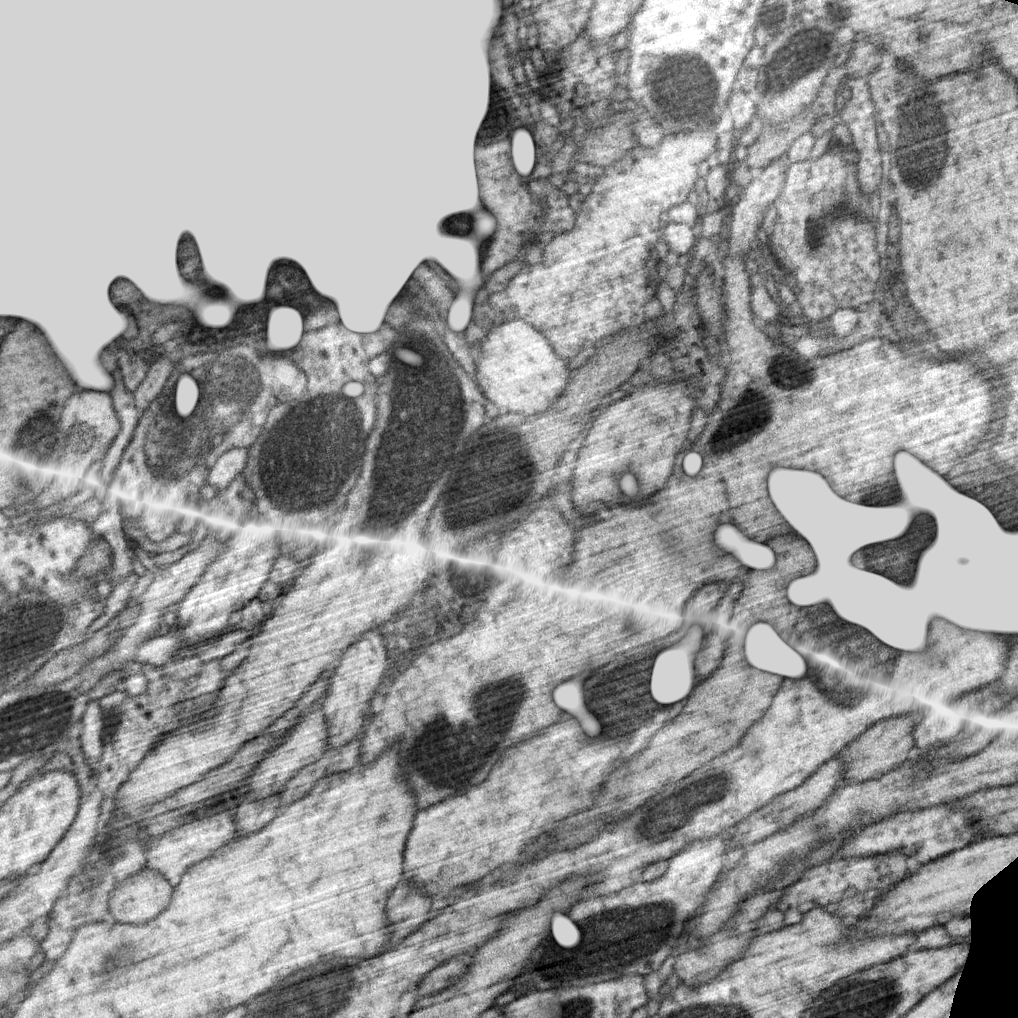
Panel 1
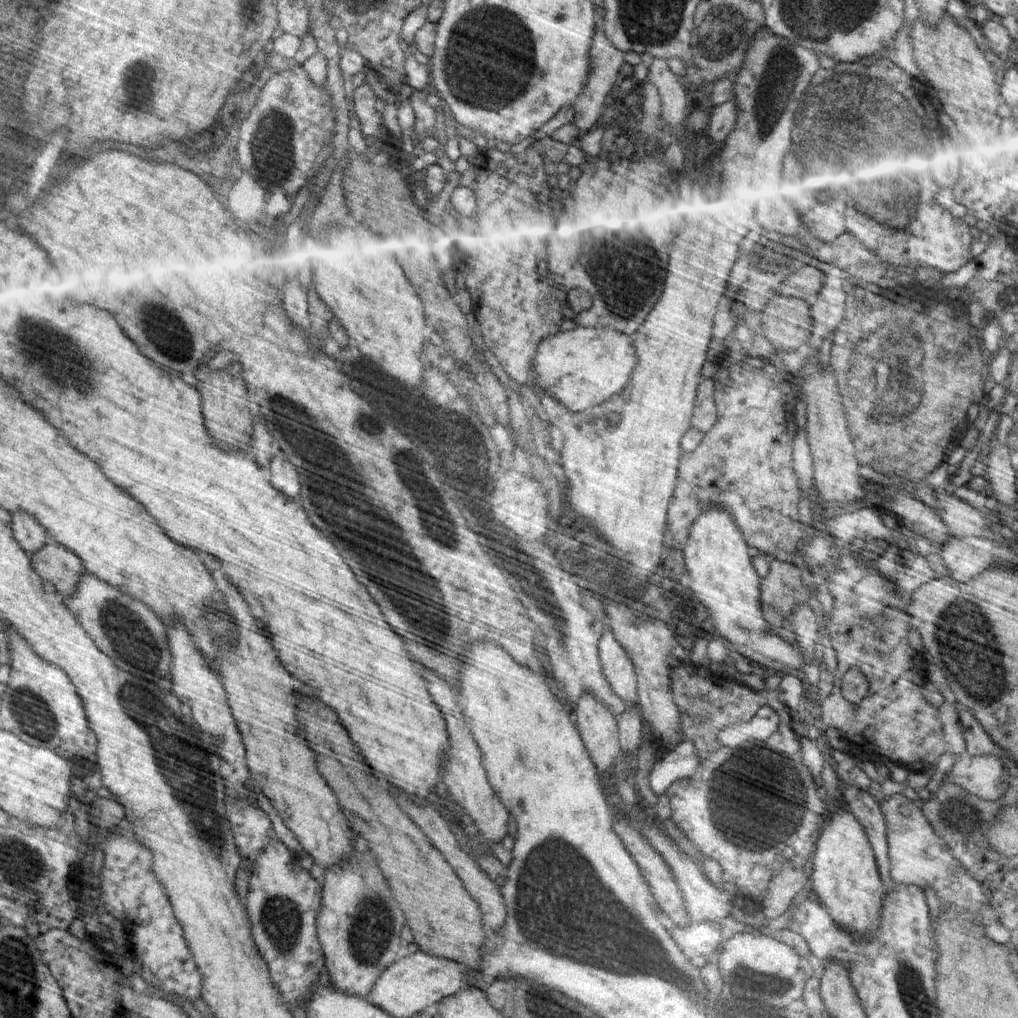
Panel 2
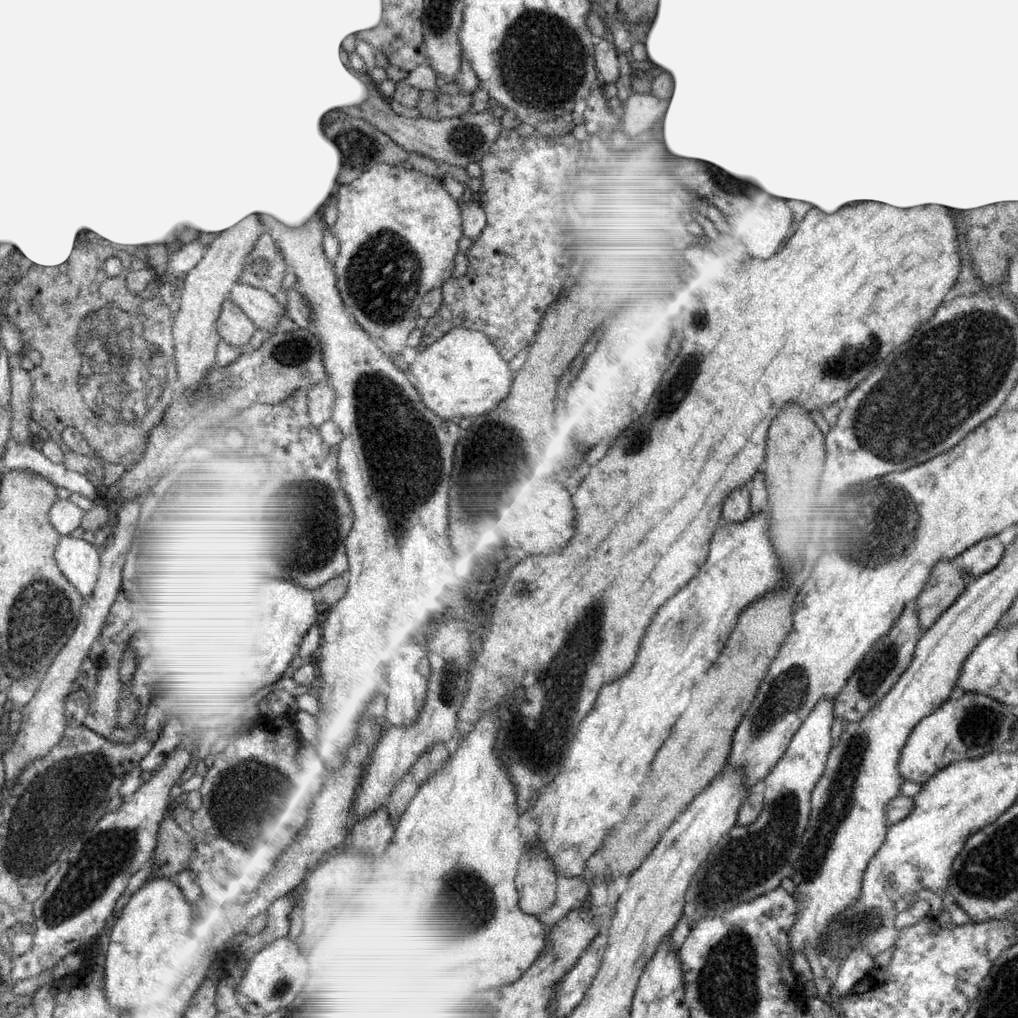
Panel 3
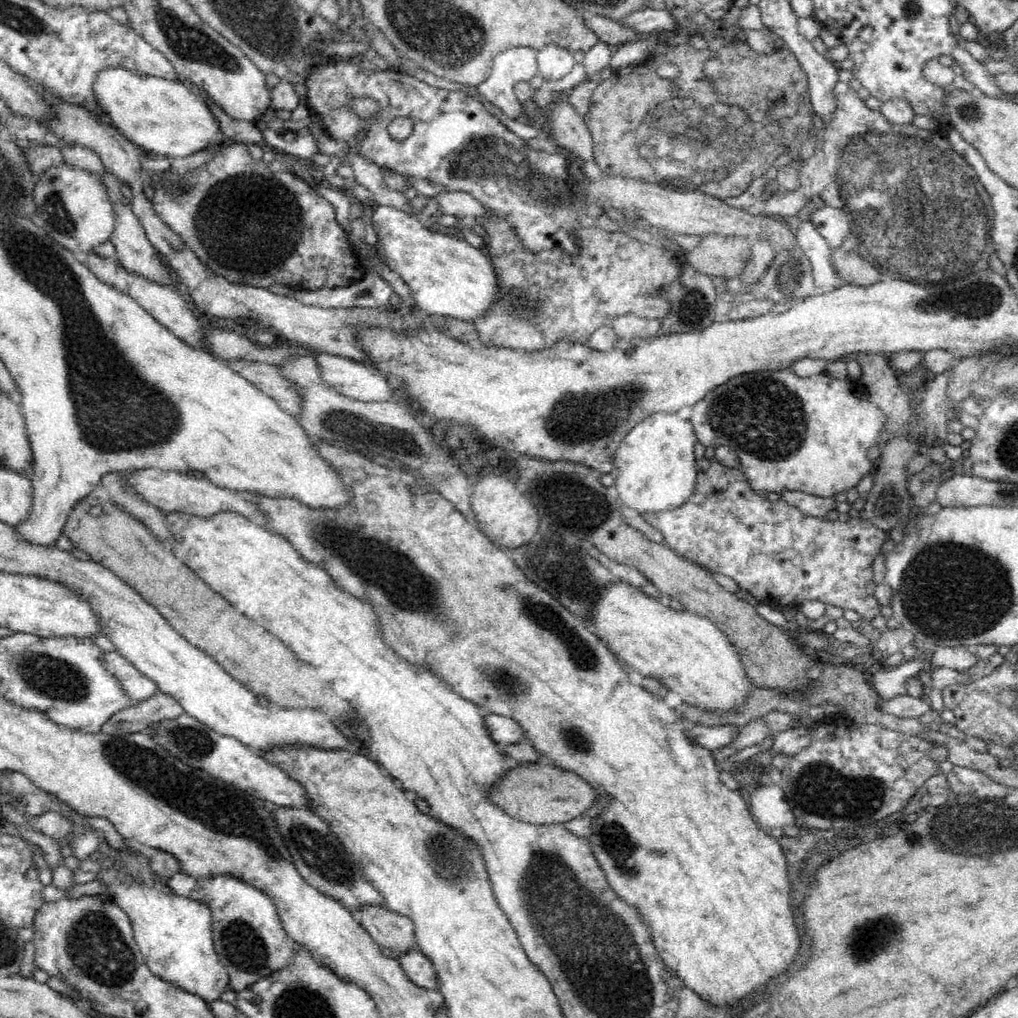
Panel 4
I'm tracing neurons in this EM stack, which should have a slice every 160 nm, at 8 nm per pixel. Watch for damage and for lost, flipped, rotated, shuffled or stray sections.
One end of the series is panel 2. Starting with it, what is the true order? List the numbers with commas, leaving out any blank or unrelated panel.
2, 4, 3, 1

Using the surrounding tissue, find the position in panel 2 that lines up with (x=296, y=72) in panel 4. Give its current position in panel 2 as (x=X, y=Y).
(x=911, y=770)

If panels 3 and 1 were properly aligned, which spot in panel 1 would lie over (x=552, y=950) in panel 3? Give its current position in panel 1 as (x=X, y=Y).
(x=410, y=947)

